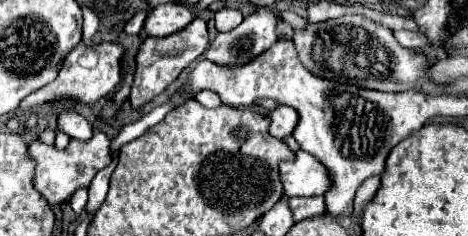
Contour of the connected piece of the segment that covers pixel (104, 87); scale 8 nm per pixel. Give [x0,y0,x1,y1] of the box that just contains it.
[17,41,125,111]

